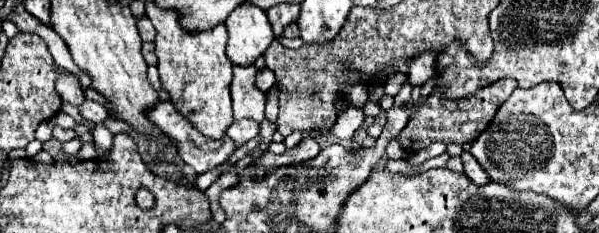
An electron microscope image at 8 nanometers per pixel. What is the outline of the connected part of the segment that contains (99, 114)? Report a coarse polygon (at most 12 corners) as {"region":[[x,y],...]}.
{"region":[[85,99],[79,113],[89,123],[101,123],[109,115],[101,103]]}

